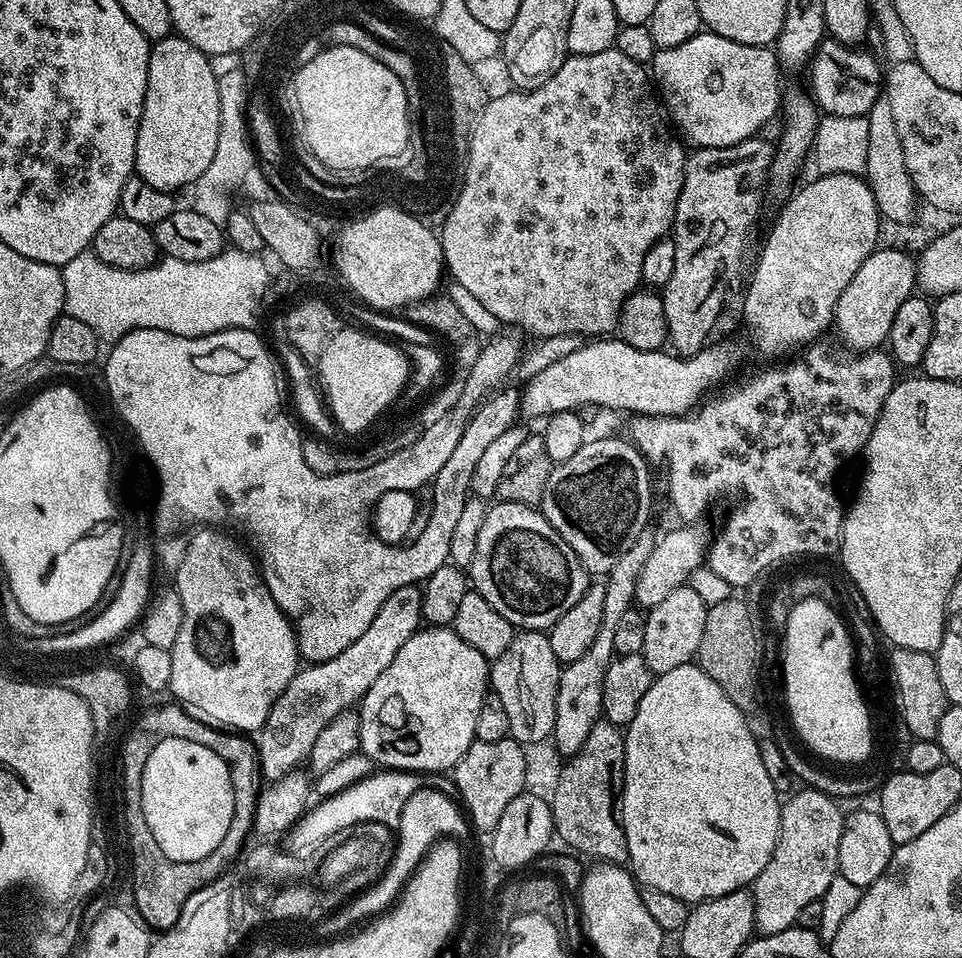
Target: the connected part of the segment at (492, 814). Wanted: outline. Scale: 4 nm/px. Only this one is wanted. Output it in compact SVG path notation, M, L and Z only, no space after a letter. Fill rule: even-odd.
M511 738L498 742L476 740L466 754L451 769L452 781L456 784L455 795L470 821L471 827L484 834L490 834L498 826L498 818L506 811L506 806L514 802L524 791L526 775L525 745Z

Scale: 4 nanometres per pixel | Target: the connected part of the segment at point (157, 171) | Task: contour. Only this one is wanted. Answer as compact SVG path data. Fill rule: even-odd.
M169 34L155 41L148 53L148 77L142 106L142 118L138 126L135 175L141 176L150 186L177 190L192 186L202 177L213 161L217 149L219 126L218 80L212 62L198 46L186 42L180 36Z

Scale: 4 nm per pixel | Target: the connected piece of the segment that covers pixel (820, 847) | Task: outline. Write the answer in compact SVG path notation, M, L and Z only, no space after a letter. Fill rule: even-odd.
M807 786L801 787L799 790L793 791L781 803L780 829L774 846L774 854L770 858L770 862L766 862L762 874L758 874L758 878L753 880L750 885L754 898L756 932L761 936L780 936L782 930L797 927L797 920L803 908L810 902L821 900L826 894L830 882L834 882L834 878L840 871L838 846L842 842L845 809L842 810L836 805L839 803L835 796L827 796Z

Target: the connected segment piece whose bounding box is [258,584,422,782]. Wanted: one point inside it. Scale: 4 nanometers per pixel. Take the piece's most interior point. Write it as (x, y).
(319, 692)

